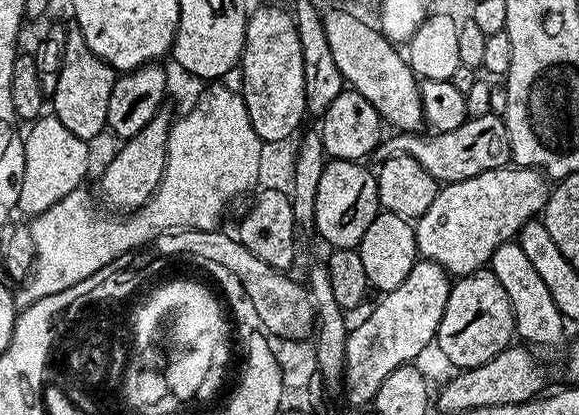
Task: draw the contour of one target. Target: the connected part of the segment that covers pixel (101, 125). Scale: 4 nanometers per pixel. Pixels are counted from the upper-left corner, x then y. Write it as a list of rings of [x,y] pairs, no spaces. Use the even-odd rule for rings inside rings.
[[[66,30],[63,45],[63,65],[59,69],[59,81],[51,93],[51,111],[59,121],[81,139],[93,141],[107,127],[107,101],[111,101],[111,89],[118,72],[101,60],[83,41],[83,33]]]

